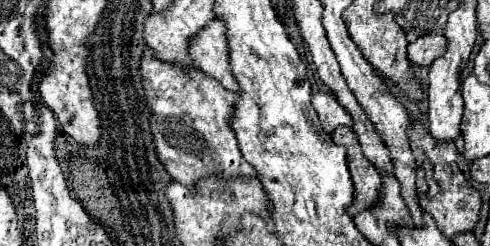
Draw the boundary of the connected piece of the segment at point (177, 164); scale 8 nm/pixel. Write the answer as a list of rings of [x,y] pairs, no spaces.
[[[147,49],[141,59],[145,99],[151,107],[151,131],[155,135],[157,155],[163,167],[181,185],[193,185],[205,173],[225,173],[225,177],[257,177],[253,165],[241,157],[233,133],[233,103],[237,93],[227,91],[217,81],[199,71],[179,71],[175,65],[153,57]]]

